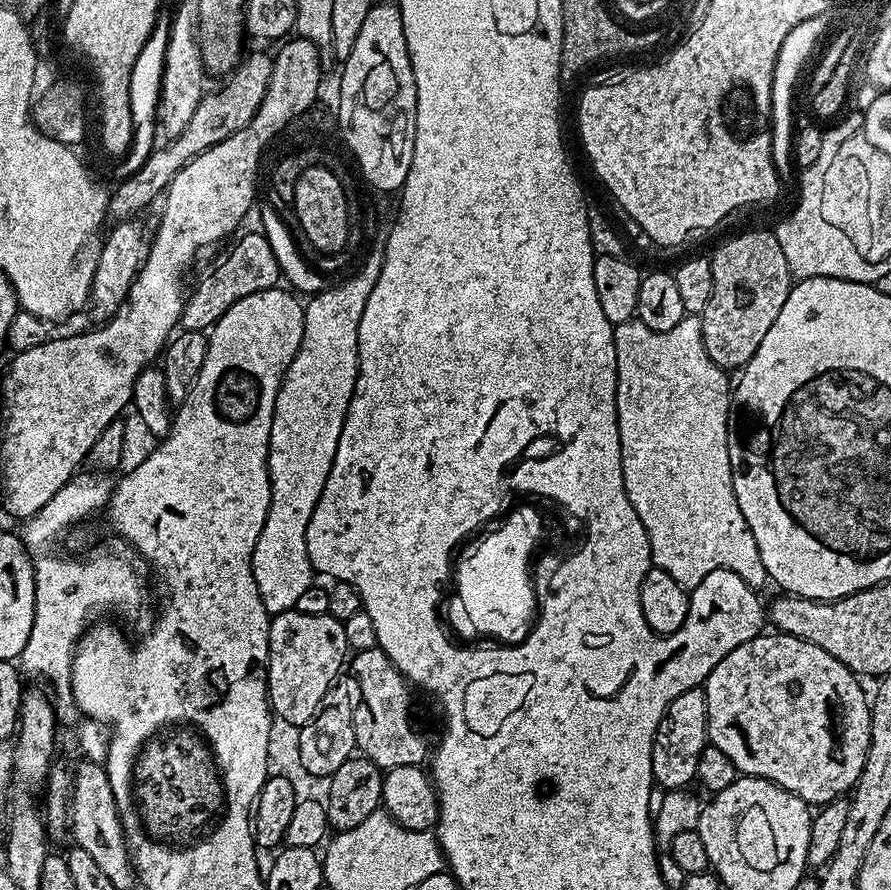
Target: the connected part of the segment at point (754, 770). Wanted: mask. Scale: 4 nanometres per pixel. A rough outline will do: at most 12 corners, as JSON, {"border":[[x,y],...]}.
{"border":[[785,632],[704,680],[737,773],[810,806],[855,788],[863,683]]}

